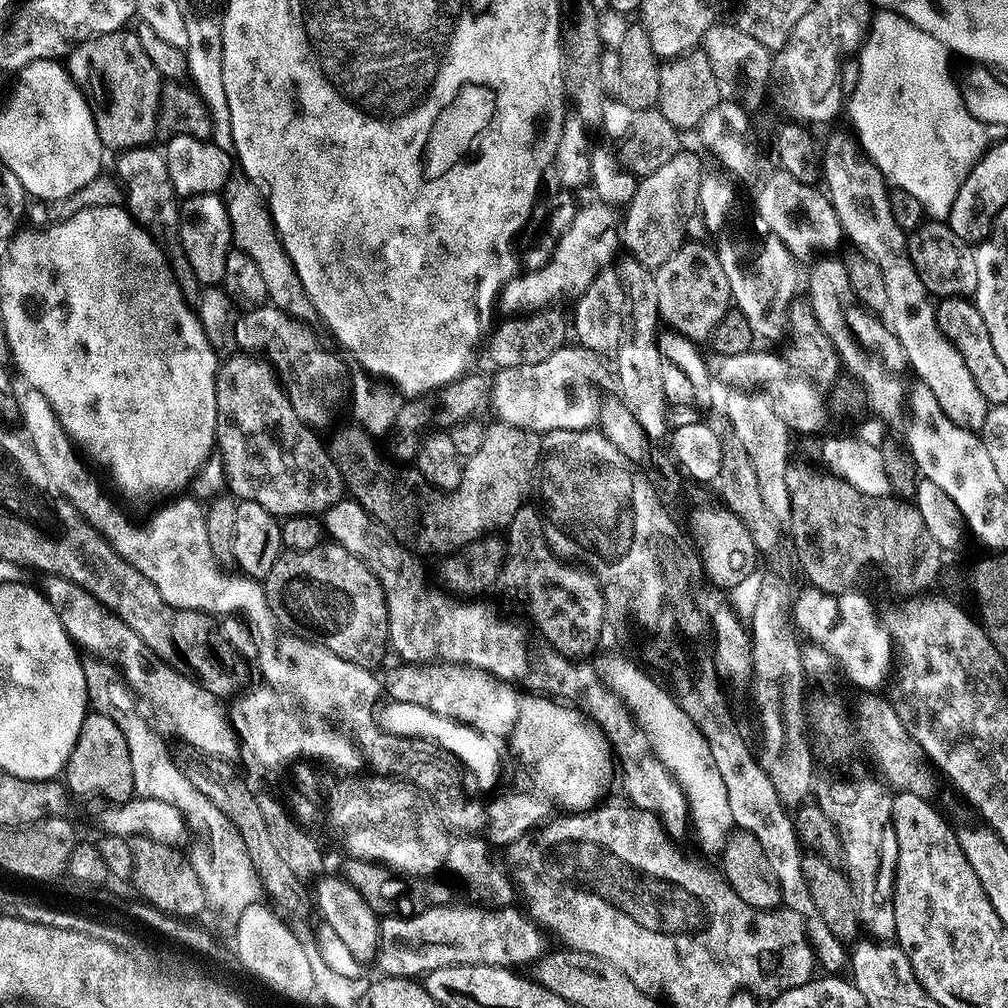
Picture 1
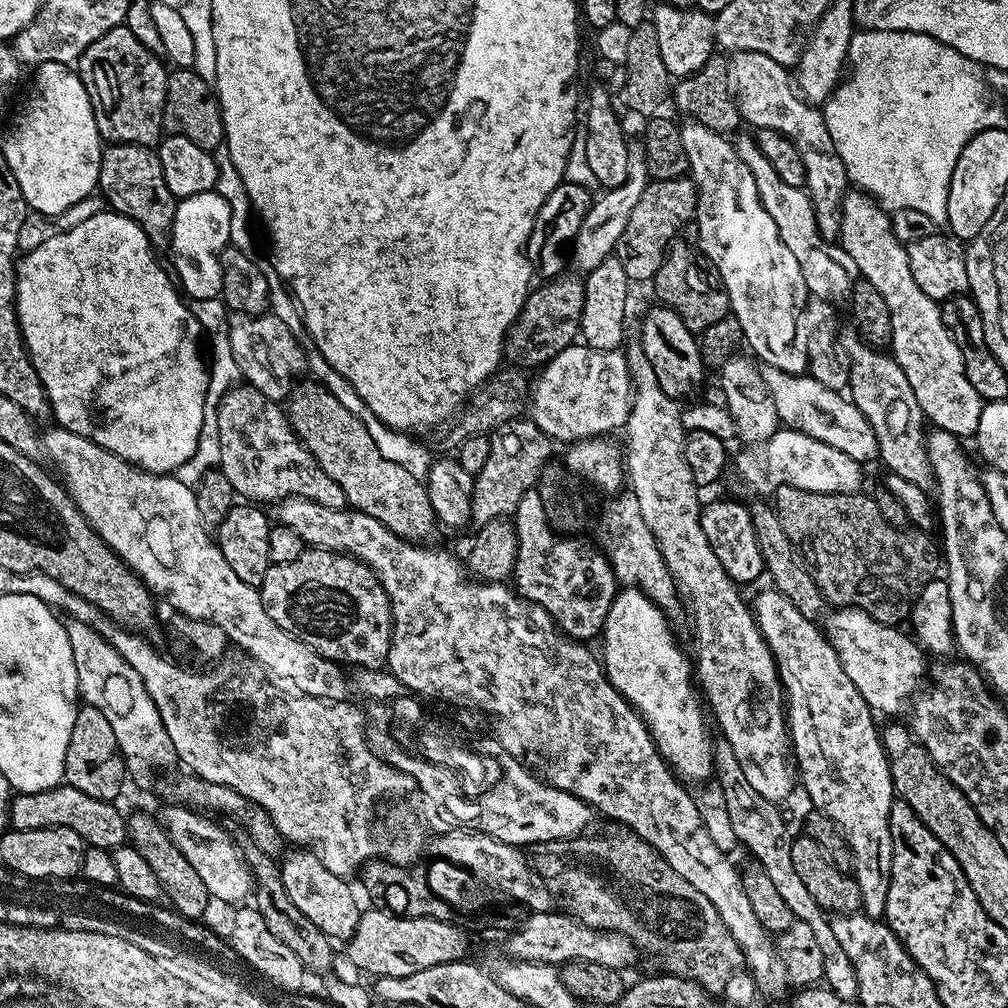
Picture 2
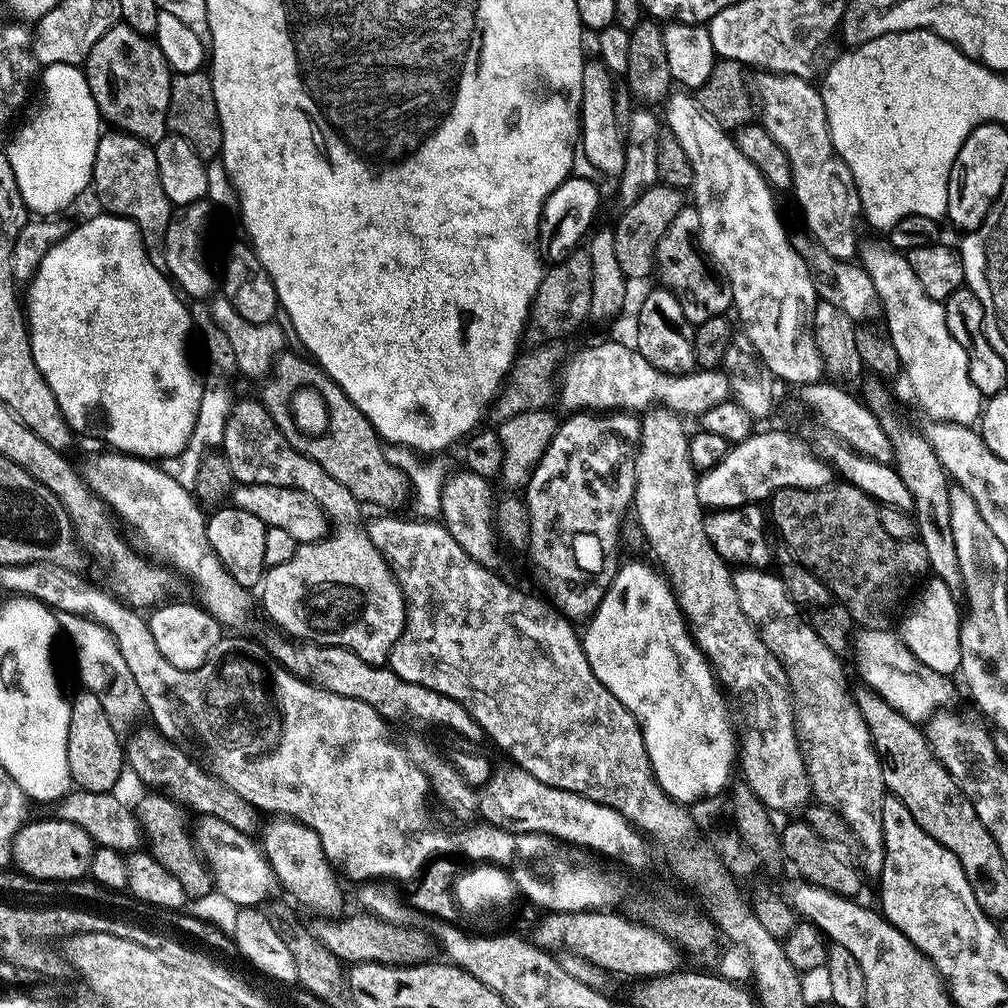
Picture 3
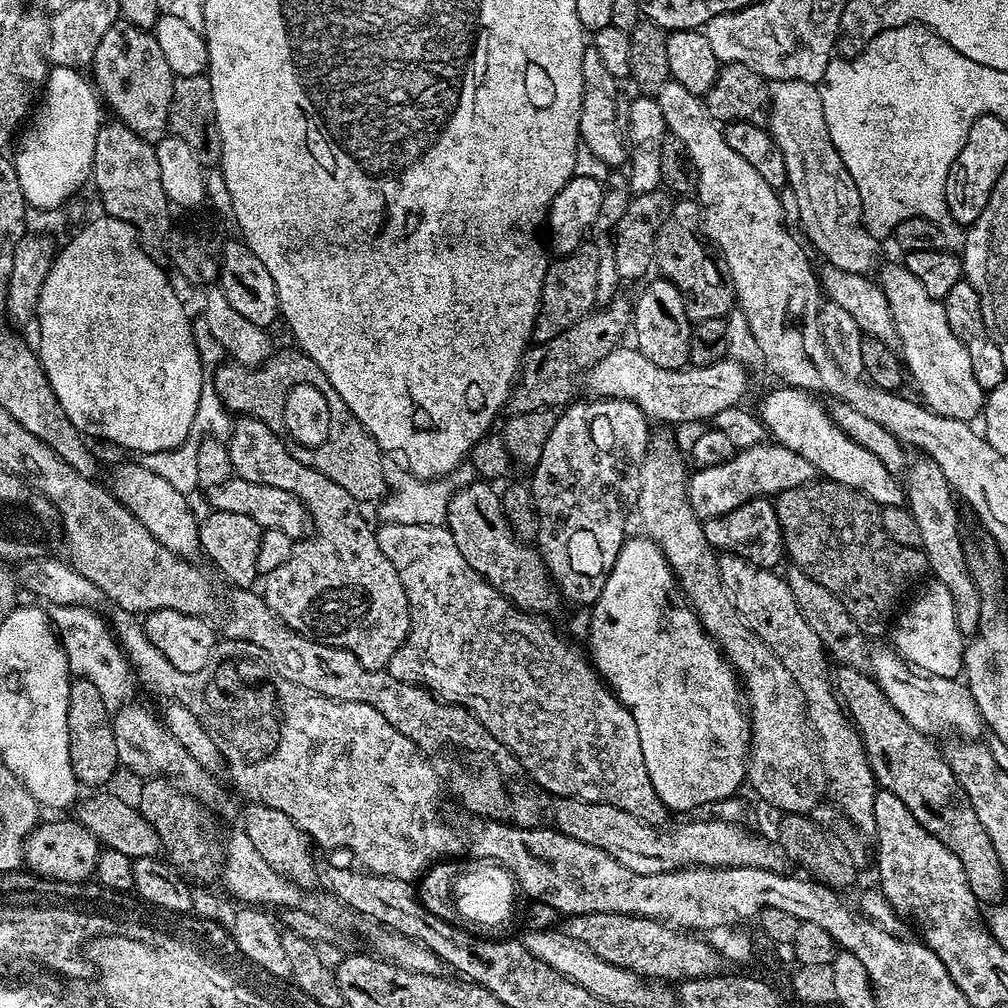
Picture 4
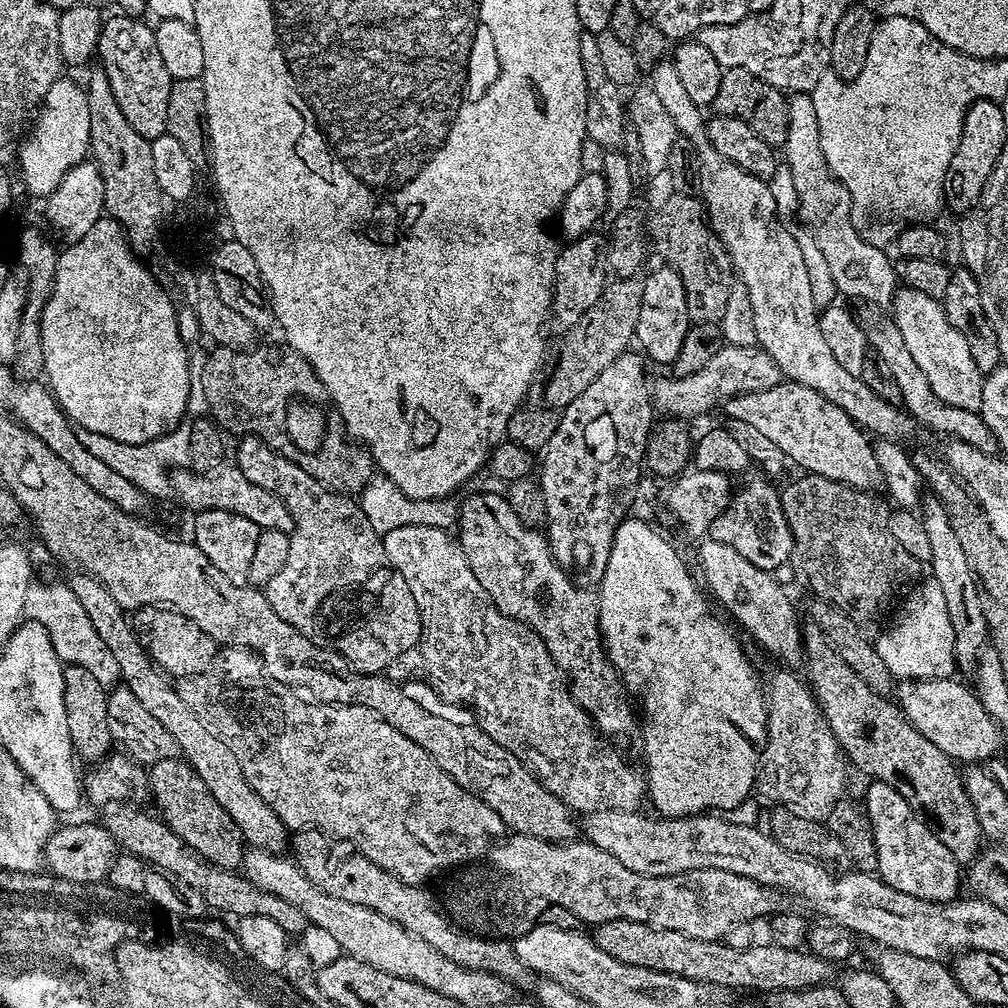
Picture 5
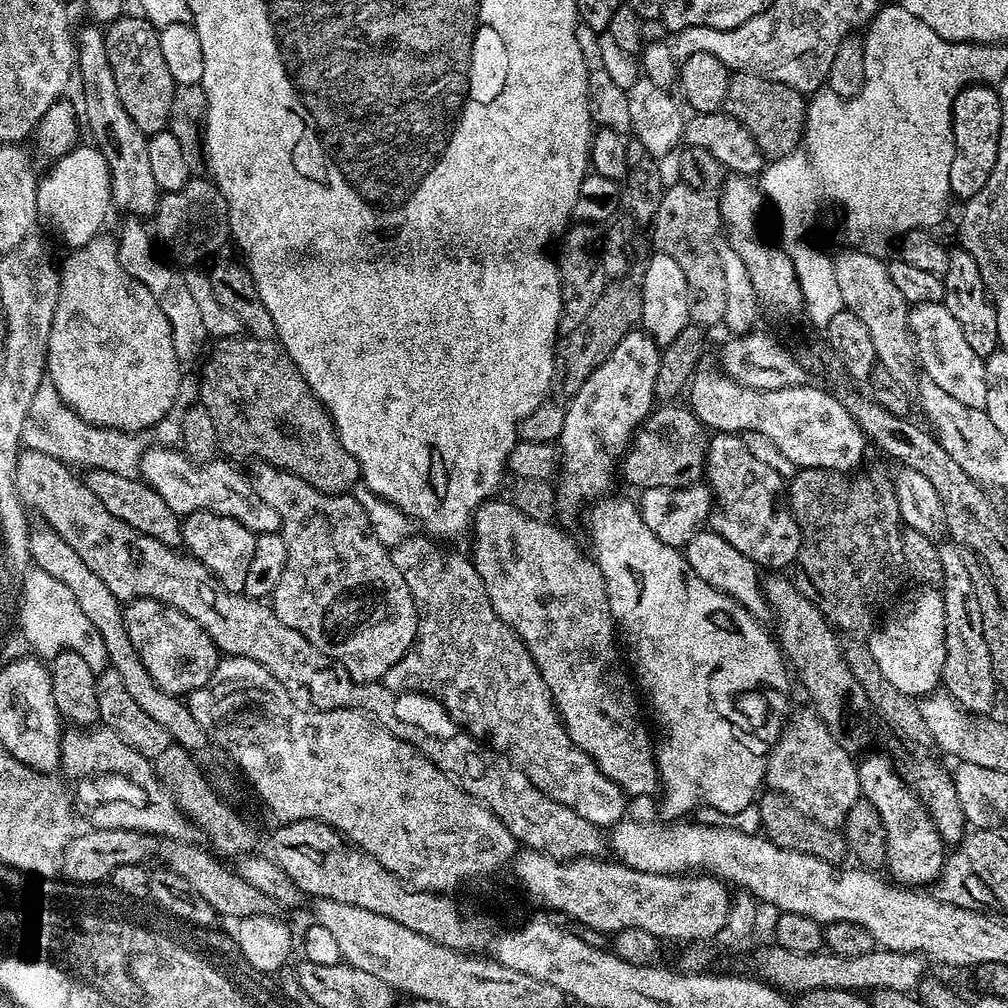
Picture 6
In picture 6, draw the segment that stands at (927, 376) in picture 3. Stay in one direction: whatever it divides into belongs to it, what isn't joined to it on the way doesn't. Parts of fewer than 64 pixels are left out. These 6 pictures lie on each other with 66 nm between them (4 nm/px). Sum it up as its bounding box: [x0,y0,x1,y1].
[908,303,987,409]

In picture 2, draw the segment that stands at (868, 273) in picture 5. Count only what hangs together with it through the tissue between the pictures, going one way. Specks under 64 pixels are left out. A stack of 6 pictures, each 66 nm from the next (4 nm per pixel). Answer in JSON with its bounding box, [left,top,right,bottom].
[727,51,850,242]

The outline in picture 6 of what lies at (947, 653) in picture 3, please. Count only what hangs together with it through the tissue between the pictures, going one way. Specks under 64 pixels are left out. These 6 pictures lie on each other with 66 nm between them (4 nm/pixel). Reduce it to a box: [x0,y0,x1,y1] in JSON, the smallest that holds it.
[866,586,946,698]

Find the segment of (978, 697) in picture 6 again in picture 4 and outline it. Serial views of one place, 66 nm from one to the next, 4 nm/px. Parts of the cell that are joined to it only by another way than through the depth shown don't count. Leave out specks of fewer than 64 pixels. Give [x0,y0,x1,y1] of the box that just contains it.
[906,454,980,634]

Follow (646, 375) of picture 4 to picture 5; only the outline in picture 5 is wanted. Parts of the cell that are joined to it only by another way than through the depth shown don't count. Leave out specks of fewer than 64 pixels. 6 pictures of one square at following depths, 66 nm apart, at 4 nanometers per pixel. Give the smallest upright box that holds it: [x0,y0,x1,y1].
[651,343,782,422]

